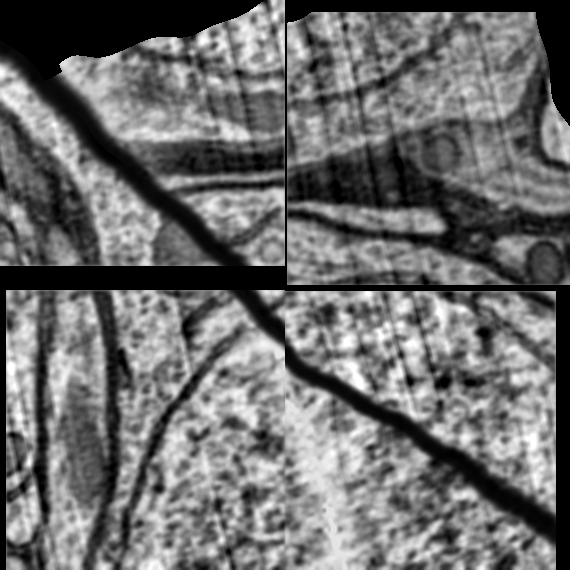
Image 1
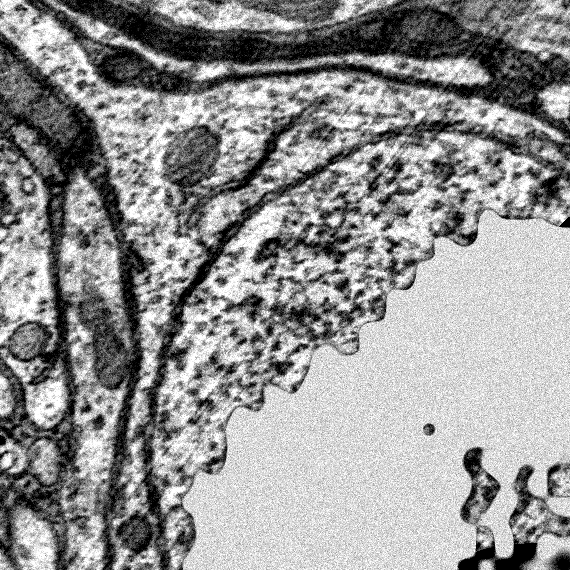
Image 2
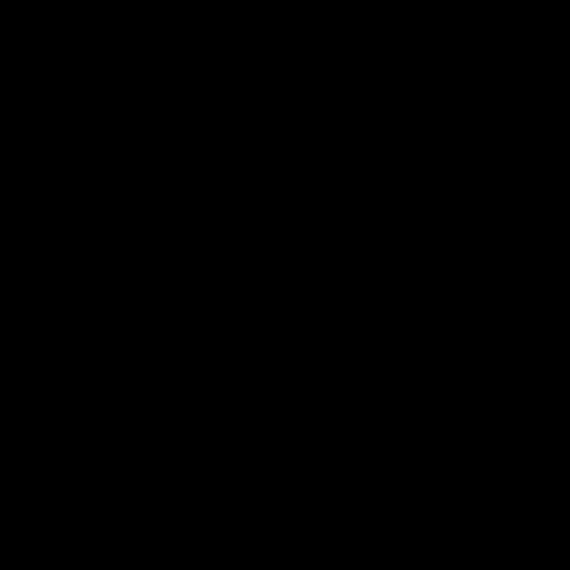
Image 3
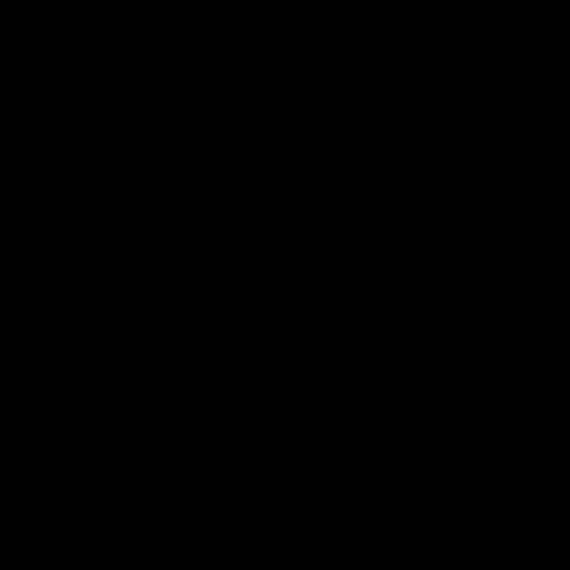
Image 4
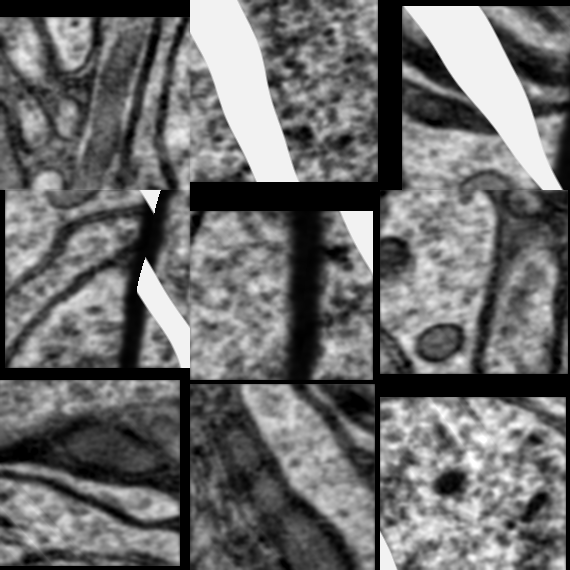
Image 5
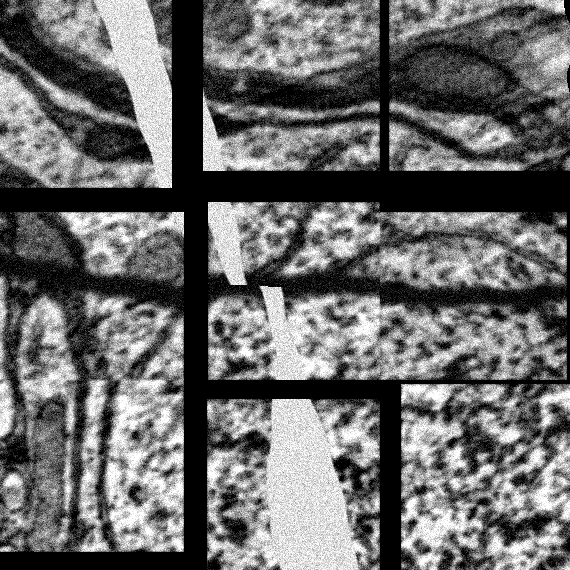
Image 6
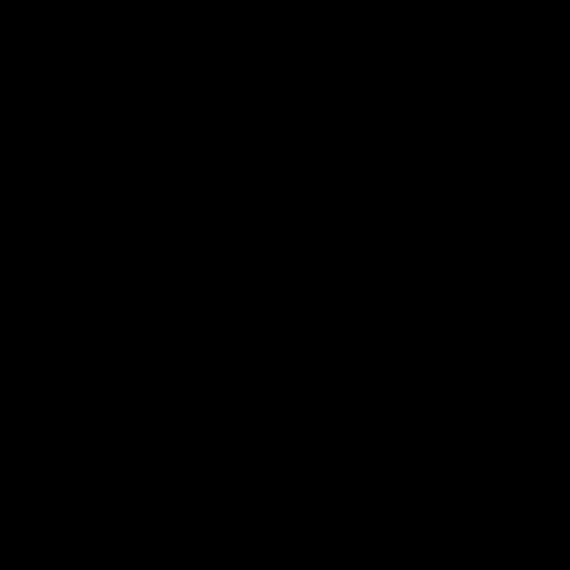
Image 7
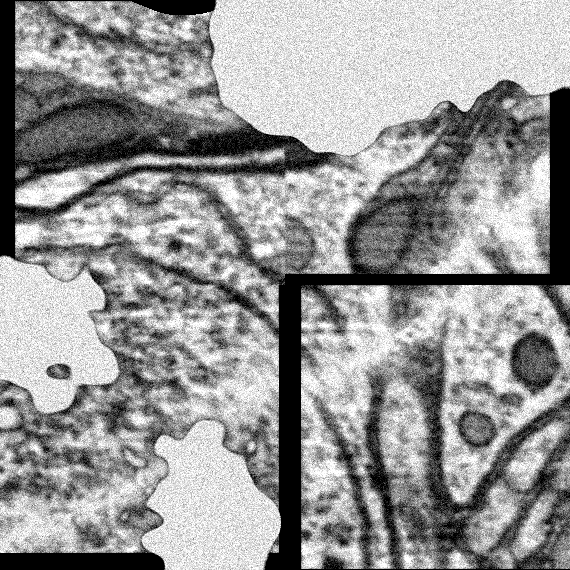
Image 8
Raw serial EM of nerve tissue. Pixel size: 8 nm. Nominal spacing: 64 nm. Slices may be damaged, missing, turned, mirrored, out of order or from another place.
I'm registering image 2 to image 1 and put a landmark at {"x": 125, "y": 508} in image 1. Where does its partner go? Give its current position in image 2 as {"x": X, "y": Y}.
{"x": 150, "y": 387}

